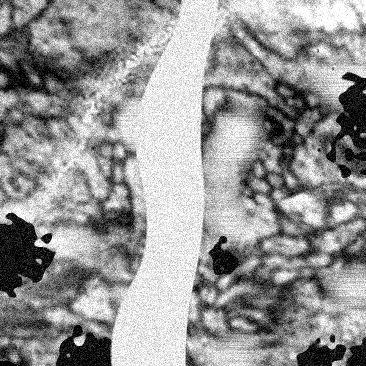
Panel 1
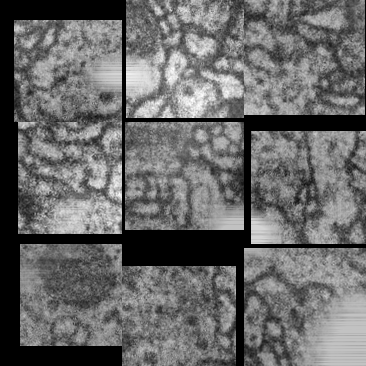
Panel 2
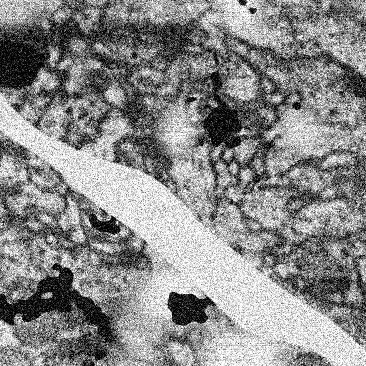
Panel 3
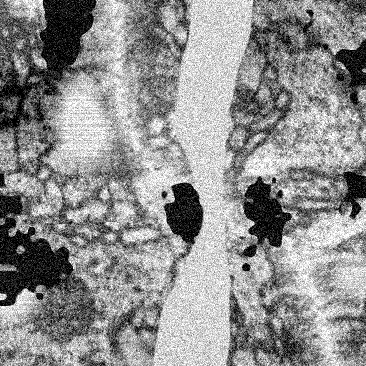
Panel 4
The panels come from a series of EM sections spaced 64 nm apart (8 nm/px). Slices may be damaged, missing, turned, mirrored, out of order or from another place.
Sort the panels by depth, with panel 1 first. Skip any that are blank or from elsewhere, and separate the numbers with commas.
1, 3, 4, 2

